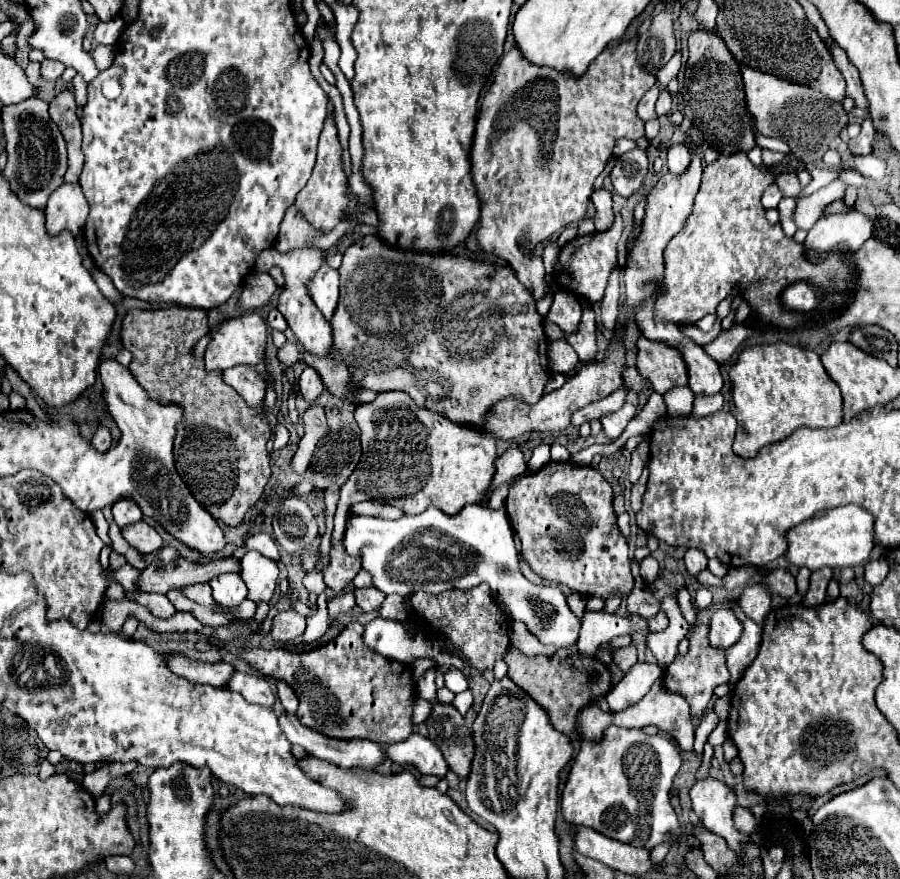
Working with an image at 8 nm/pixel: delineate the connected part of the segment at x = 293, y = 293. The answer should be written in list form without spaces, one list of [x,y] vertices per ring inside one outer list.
[[[272,247],[260,253],[254,266],[255,272],[268,272],[273,266],[284,269],[286,287],[280,293],[278,311],[286,317],[290,329],[294,331],[294,335],[302,343],[302,347],[308,353],[316,353],[316,355],[326,355],[332,349],[332,327],[322,317],[322,313],[318,313],[318,307],[314,305],[314,301],[310,301],[310,295],[306,293],[306,277],[310,277],[310,273],[314,273],[314,269],[318,269],[318,265],[322,265],[322,257],[324,257],[324,251],[318,251],[318,249],[294,249],[288,253],[278,253]]]

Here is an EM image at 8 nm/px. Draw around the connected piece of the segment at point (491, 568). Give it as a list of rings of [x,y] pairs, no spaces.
[[[432,505],[418,515],[404,515],[394,521],[356,515],[350,517],[346,523],[344,545],[350,555],[362,557],[362,569],[372,573],[374,587],[386,595],[406,597],[414,595],[416,591],[438,595],[452,587],[470,589],[478,583],[488,583],[490,589],[494,589],[494,597],[498,597],[498,605],[502,605],[514,621],[524,621],[528,629],[540,639],[542,645],[560,649],[560,647],[570,647],[574,641],[578,641],[578,617],[570,611],[560,587],[534,585],[520,573],[516,563],[516,559],[520,557],[514,547],[514,529],[504,509],[494,511],[484,505],[466,505],[460,513],[446,515]]]

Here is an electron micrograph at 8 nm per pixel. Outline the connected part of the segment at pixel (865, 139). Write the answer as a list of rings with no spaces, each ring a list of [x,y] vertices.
[[[864,119],[862,123],[862,131],[858,137],[850,139],[848,141],[848,149],[850,153],[872,153],[872,139],[874,139],[874,125],[872,125],[872,119]]]

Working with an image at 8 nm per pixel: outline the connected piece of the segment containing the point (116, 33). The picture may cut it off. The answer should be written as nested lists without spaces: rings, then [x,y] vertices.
[[[116,17],[114,21],[100,21],[96,19],[96,27],[94,27],[94,39],[100,45],[114,45],[118,41],[118,37],[122,35],[126,23],[122,17]]]

